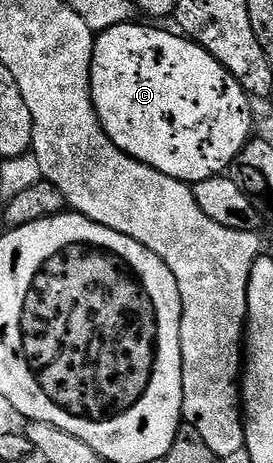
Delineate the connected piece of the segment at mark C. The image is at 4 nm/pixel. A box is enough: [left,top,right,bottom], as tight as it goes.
[90,23,253,186]

